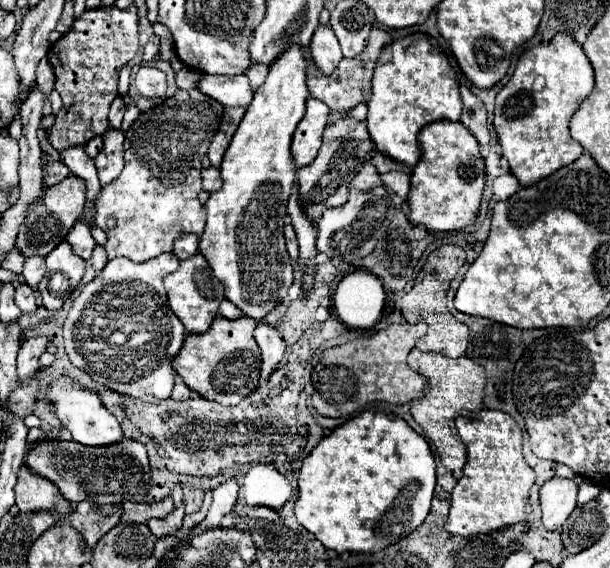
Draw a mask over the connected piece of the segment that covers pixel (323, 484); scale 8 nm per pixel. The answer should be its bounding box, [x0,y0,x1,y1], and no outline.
[297,411,435,552]

